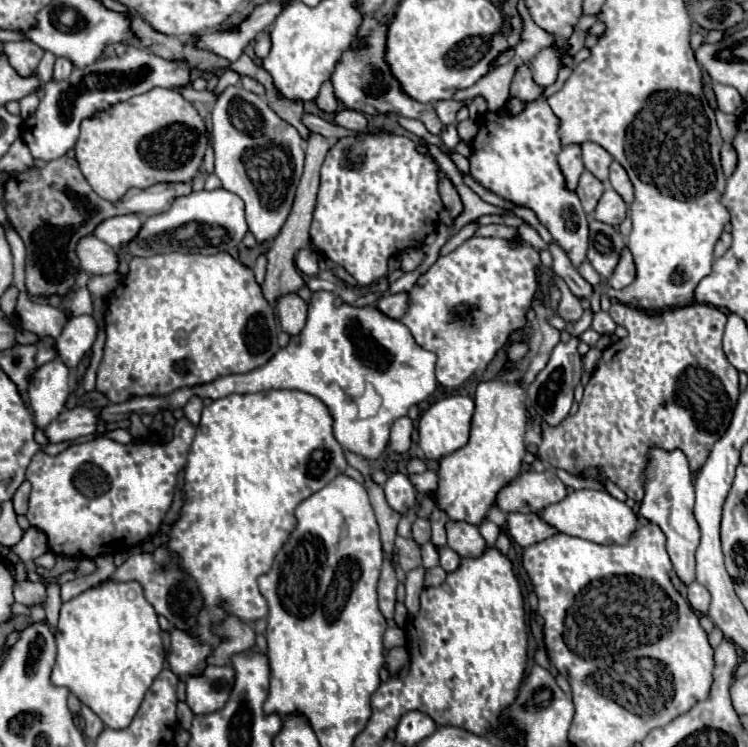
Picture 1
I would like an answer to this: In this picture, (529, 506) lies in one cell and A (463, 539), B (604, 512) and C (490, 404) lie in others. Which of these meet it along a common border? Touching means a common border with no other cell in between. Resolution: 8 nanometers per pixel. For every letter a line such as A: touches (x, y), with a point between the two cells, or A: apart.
A: apart
B: touches (552, 503)
C: touches (502, 487)

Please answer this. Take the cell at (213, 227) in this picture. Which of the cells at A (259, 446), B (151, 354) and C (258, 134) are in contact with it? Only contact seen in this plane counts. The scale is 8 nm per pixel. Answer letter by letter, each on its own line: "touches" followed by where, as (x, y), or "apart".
A: apart
B: touches (174, 252)
C: touches (242, 202)

